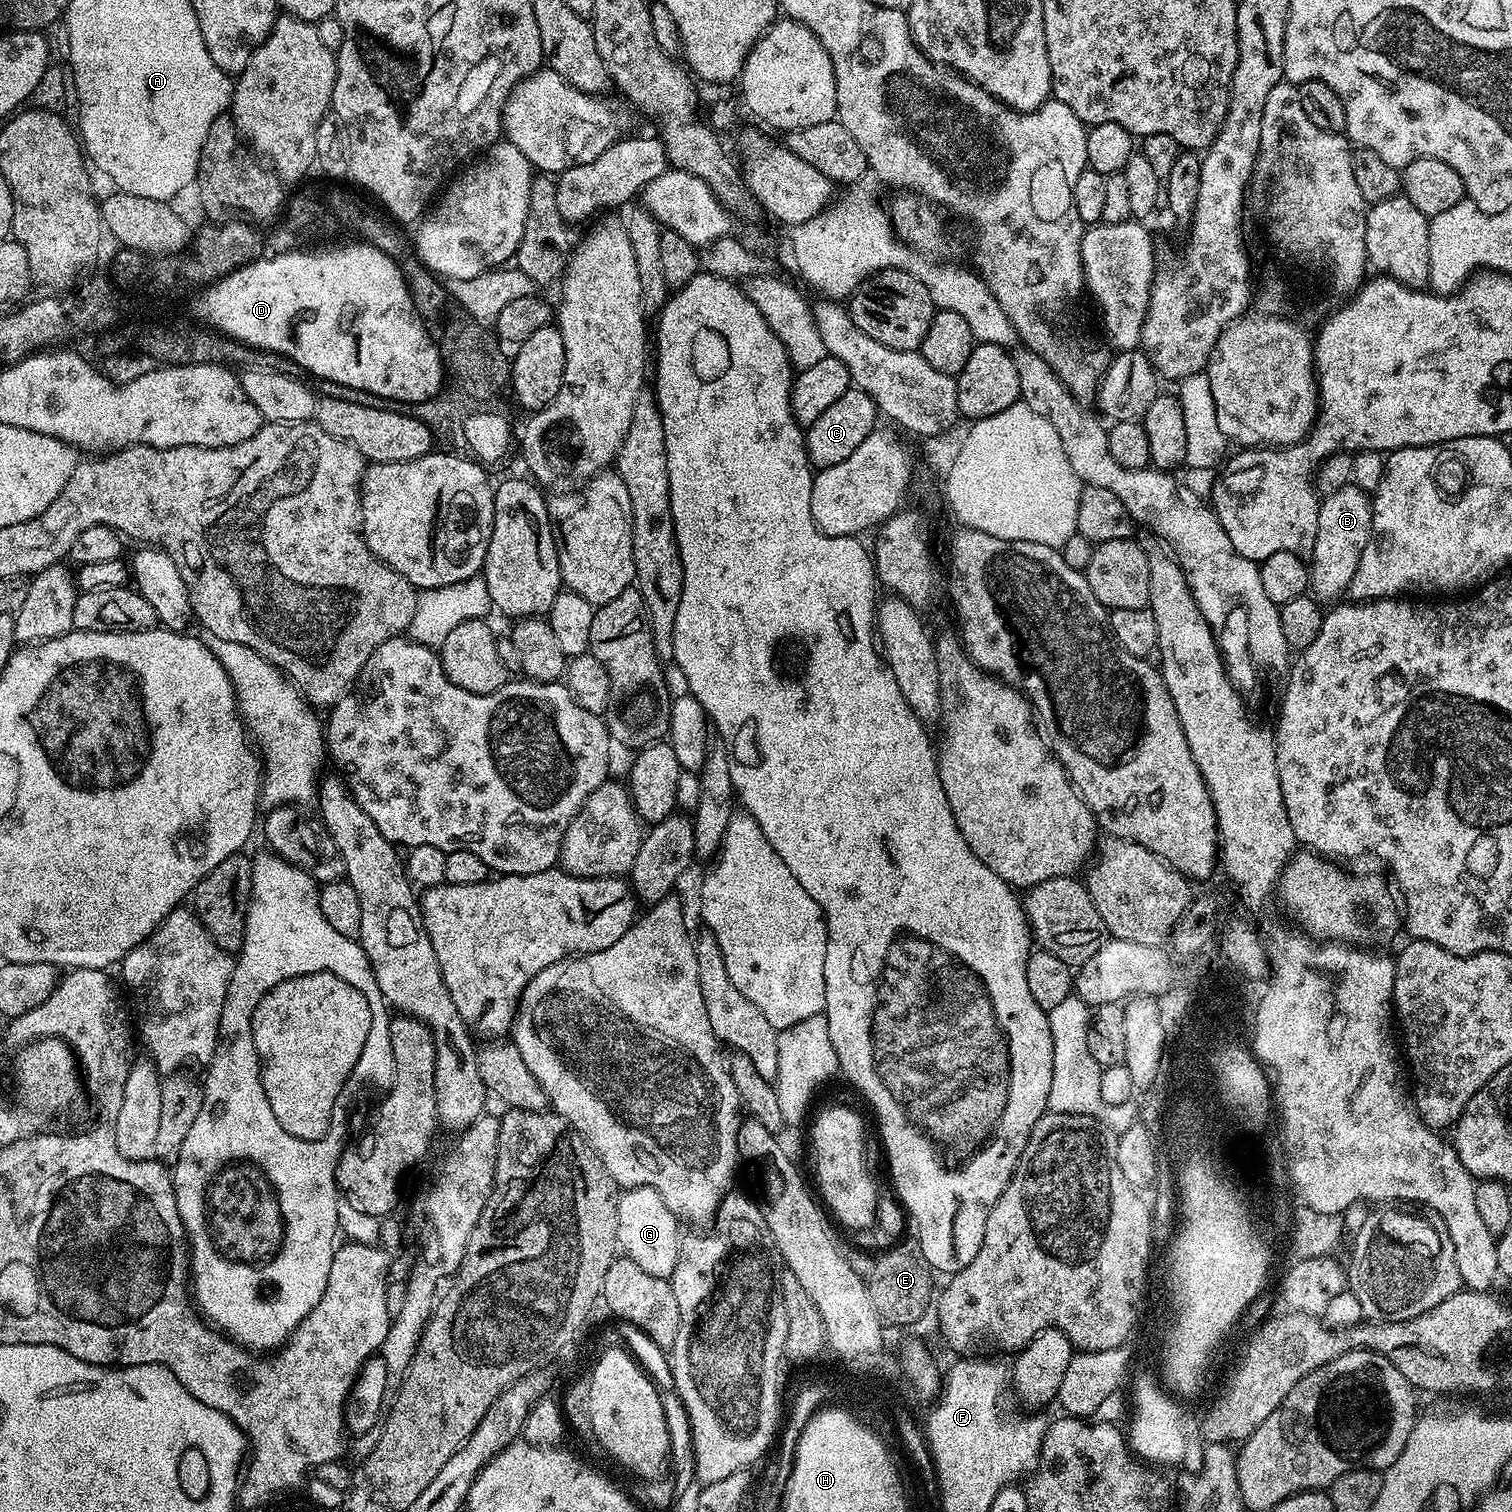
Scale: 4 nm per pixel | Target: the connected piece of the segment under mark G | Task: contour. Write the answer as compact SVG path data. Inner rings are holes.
M653 1187L629 1188L621 1193L618 1204L617 1245L626 1256L646 1271L646 1274L671 1279L682 1239L678 1226L679 1219Z

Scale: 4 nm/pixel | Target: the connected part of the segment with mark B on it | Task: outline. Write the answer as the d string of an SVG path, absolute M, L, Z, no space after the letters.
M1352 482L1343 484L1337 492L1329 492L1320 500L1316 537L1310 553L1310 560L1313 560L1310 564L1310 592L1315 599L1336 602L1347 593L1358 570L1358 562L1374 535L1373 519L1374 504L1369 493Z

